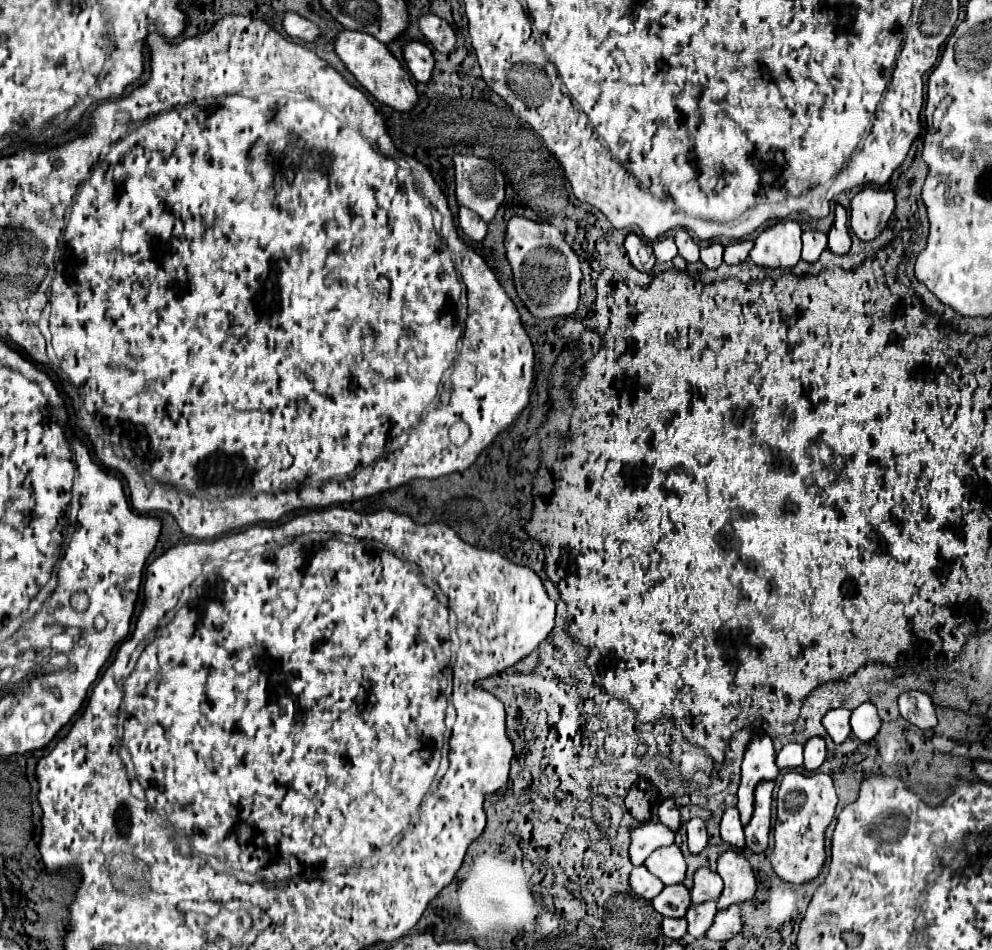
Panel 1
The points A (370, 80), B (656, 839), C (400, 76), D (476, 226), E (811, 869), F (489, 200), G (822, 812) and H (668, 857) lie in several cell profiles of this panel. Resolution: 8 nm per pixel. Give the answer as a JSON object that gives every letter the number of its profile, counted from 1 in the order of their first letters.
{"A":1,"B":2,"C":1,"D":3,"E":4,"F":5,"G":4,"H":6}

